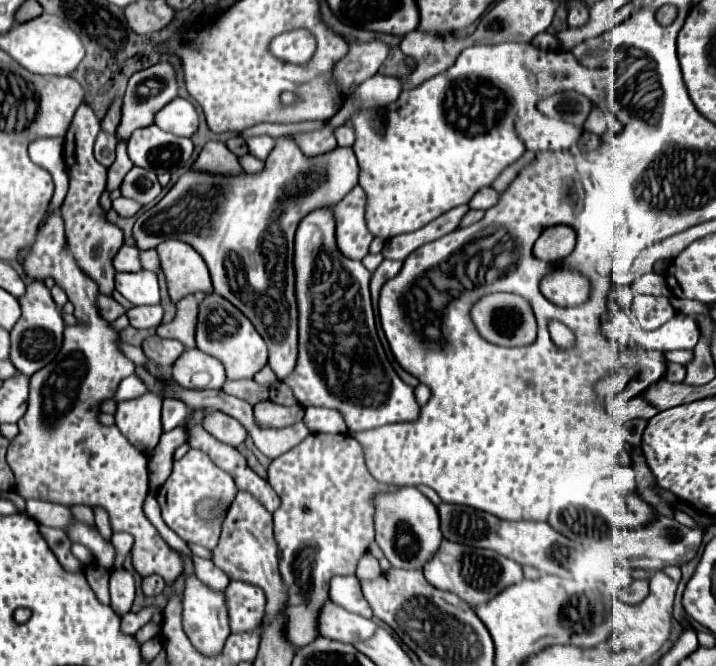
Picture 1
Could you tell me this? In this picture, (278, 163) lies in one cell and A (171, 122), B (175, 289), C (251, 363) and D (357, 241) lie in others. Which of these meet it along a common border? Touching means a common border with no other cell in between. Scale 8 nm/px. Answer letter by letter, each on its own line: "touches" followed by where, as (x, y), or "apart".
A: apart
B: touches (196, 251)
C: touches (249, 320)
D: touches (345, 195)

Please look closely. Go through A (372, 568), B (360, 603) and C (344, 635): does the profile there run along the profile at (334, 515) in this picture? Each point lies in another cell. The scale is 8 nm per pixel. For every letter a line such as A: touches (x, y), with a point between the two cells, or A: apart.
A: touches (358, 562)
B: touches (342, 575)
C: touches (318, 616)

